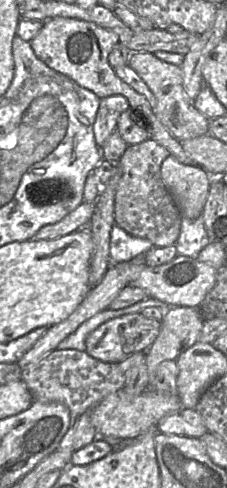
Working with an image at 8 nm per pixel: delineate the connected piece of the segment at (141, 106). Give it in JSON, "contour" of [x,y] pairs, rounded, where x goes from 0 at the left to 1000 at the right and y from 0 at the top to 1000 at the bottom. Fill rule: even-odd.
{"contour":[[[242,35],[207,39],[163,72],[128,84],[154,113],[225,141],[300,156],[344,174],[405,186],[441,203],[489,195],[546,197],[577,223],[608,227],[661,260],[656,285],[727,301],[789,332],[872,338],[806,307],[797,289],[771,283],[696,246],[661,211],[577,176],[542,168],[476,125],[493,98],[524,86],[498,64],[326,37]]]}

